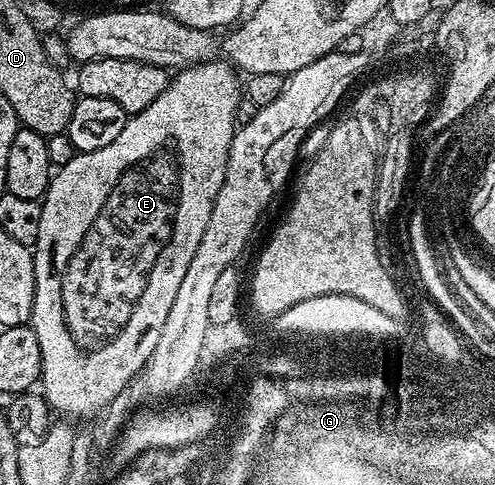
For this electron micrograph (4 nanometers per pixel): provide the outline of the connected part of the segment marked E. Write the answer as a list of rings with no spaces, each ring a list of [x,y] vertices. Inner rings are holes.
[[[226,61],[198,62],[195,66],[184,66],[168,81],[165,92],[149,104],[140,114],[132,114],[114,142],[97,151],[76,153],[64,166],[54,171],[51,185],[41,199],[40,232],[33,245],[36,274],[36,292],[29,325],[41,344],[41,395],[52,411],[60,410],[71,418],[86,420],[94,416],[105,404],[125,388],[129,376],[149,360],[153,348],[161,340],[165,319],[177,300],[177,288],[189,269],[189,260],[205,236],[205,224],[209,224],[209,212],[213,212],[213,200],[221,192],[225,180],[231,141],[237,129],[235,113],[241,99],[241,82],[235,79],[236,71]]]

